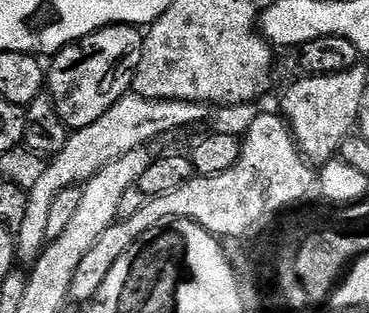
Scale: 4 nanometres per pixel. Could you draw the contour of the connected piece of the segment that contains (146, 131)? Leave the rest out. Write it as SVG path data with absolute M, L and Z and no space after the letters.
M128 93L104 117L92 121L92 125L84 125L71 130L66 136L64 149L47 162L40 182L28 189L28 209L24 212L24 222L16 233L18 244L18 258L26 265L32 265L46 250L48 240L48 217L51 216L52 205L56 197L64 193L64 189L85 185L100 169L112 161L119 159L137 147L153 144L157 135L170 135L181 127L194 127L209 117L212 111L211 104L197 103L196 101L160 101L140 97Z

